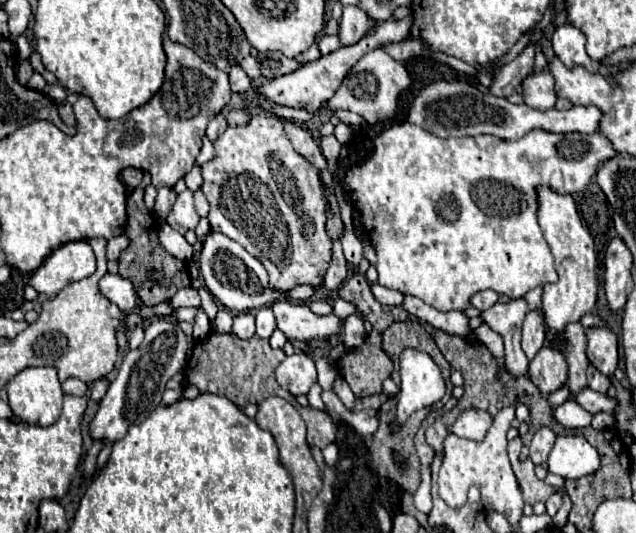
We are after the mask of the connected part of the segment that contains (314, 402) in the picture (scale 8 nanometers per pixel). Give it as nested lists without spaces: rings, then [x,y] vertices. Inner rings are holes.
[[[314,384],[314,386],[310,388],[310,392],[308,392],[308,402],[310,402],[310,406],[316,408],[316,410],[326,410],[326,406],[324,406],[324,402],[322,402],[322,388],[320,388],[318,384]]]

